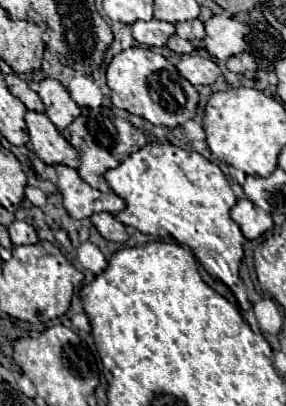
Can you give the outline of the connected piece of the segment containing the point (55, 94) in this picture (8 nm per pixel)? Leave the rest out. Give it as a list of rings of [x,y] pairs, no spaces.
[[[56,79],[40,81],[38,95],[46,105],[46,115],[56,125],[58,131],[64,131],[80,115],[80,107],[72,101],[70,93]]]

